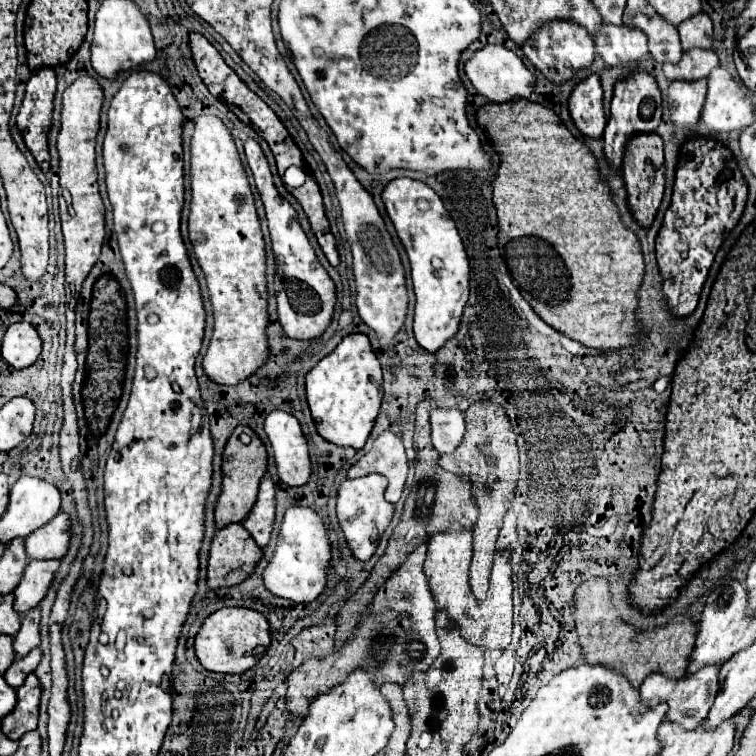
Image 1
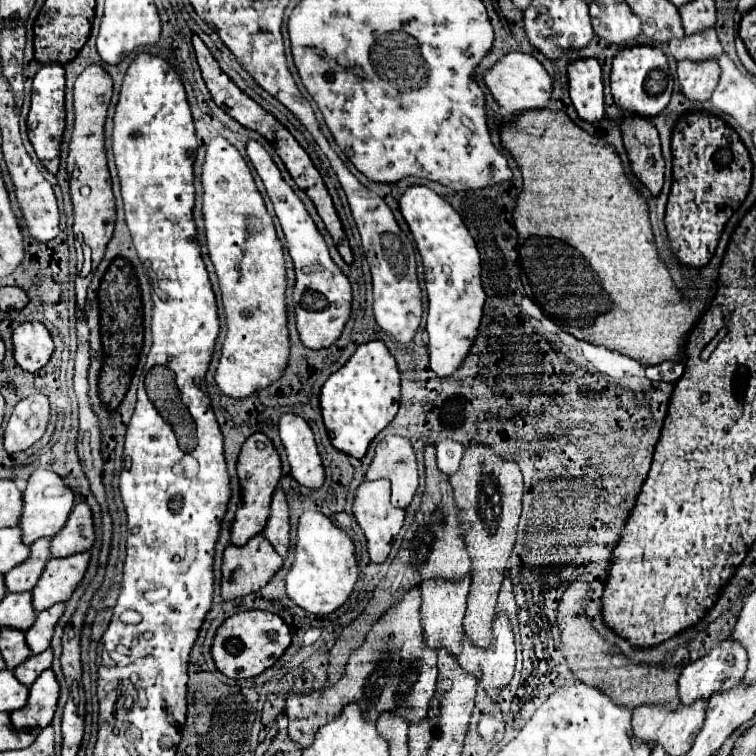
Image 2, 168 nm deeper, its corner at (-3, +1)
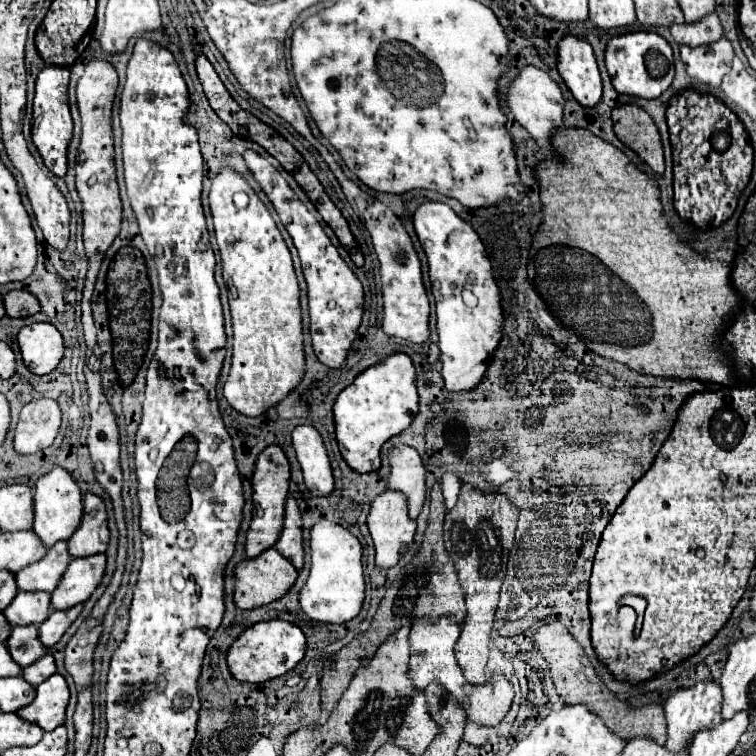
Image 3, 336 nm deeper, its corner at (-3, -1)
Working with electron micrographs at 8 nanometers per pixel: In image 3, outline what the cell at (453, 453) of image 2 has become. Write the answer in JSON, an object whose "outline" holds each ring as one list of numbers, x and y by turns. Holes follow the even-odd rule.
{"outline":[[446,473,442,479,442,493,444,493,444,505,448,511,452,511,456,499,458,499,458,491,460,491,458,477,454,477,452,473]]}

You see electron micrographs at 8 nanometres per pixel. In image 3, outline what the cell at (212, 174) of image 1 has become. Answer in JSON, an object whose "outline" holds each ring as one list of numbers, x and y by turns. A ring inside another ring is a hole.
{"outline":[[224,167,214,177,210,211,234,325,232,369,224,397,238,413,258,417,290,395,306,373,300,287,274,219,240,173]]}

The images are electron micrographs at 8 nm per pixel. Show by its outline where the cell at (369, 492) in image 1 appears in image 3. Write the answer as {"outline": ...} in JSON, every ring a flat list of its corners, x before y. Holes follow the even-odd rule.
{"outline":[[390,489,378,495,368,513,368,529,376,547,376,565,384,569,394,567,400,561,400,557,406,553,406,549,414,543,414,533,416,533,416,521,410,519,406,511,406,497]]}

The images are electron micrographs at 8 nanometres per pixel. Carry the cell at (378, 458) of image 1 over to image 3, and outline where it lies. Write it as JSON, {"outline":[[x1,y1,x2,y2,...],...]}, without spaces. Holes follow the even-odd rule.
{"outline":[[408,445,394,447,390,451,390,467,388,487,408,497,408,515,416,519,426,499,426,469,418,451]]}

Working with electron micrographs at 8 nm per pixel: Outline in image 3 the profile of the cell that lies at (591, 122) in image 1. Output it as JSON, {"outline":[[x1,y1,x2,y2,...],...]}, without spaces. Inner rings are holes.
{"outline":[[574,35,562,37,558,41,558,71,580,105,594,107,602,99,600,71,588,41]]}

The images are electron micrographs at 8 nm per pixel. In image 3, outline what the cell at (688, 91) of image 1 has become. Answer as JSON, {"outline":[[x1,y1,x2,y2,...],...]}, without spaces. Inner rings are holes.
{"outline":[[722,35,718,43,710,43,706,47,682,47,680,55,686,63,686,71,690,77,706,85,718,87,722,77,730,71,734,49,726,35]]}

